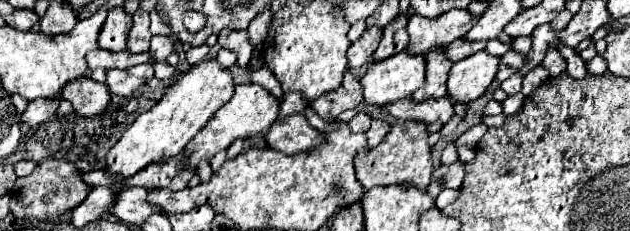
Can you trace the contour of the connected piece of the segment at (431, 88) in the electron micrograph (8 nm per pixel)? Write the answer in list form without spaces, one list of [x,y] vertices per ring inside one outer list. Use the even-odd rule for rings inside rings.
[[[445,45],[433,47],[431,51],[427,51],[425,59],[427,59],[427,77],[423,87],[419,87],[419,91],[415,91],[413,99],[415,101],[425,101],[429,97],[443,97],[447,95],[447,77],[449,77],[449,69],[451,69],[451,61],[445,57]]]

